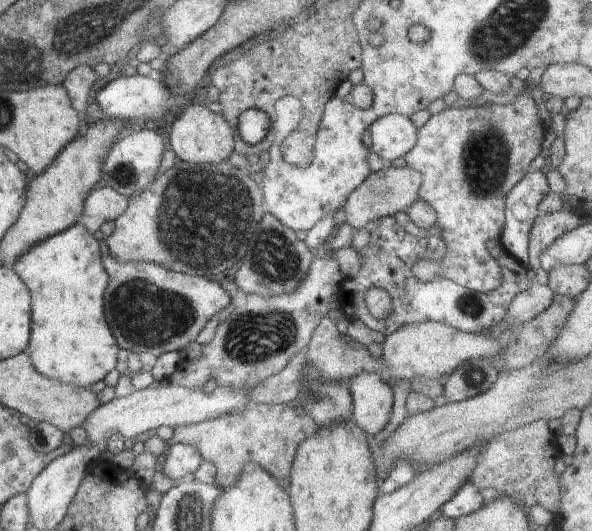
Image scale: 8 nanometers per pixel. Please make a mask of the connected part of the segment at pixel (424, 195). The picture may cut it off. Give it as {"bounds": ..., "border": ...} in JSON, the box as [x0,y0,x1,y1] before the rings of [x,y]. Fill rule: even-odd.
{"bounds":[404,67,546,293],"border":[[[536,67],[531,73],[530,77],[526,79],[524,85],[524,91],[520,93],[520,95],[516,95],[516,99],[514,101],[510,101],[510,103],[506,103],[506,105],[495,104],[493,102],[486,102],[484,105],[480,106],[469,106],[469,107],[449,107],[445,108],[443,111],[440,111],[438,115],[430,116],[428,122],[420,129],[417,130],[417,142],[406,155],[404,155],[404,161],[406,161],[406,165],[410,167],[410,169],[415,169],[421,173],[422,177],[422,185],[420,185],[420,189],[418,190],[418,198],[422,201],[425,201],[436,211],[436,223],[438,223],[438,227],[442,229],[442,241],[446,243],[446,255],[444,255],[444,259],[440,259],[440,261],[436,261],[436,271],[440,273],[441,277],[446,277],[446,279],[452,279],[452,281],[456,281],[458,285],[462,285],[462,287],[466,287],[466,289],[470,289],[470,291],[478,291],[478,293],[488,293],[490,291],[494,291],[500,283],[502,283],[502,268],[500,264],[488,253],[486,249],[486,242],[491,239],[496,239],[501,237],[502,231],[504,231],[504,223],[506,223],[505,217],[505,199],[508,193],[512,191],[512,187],[520,181],[529,171],[530,171],[530,163],[532,163],[533,159],[536,159],[538,155],[540,155],[541,147],[542,147],[542,139],[544,139],[544,135],[546,135],[546,129],[544,120],[542,119],[538,108],[536,107],[536,87],[539,85],[541,81],[541,77],[543,75],[544,68]]]}

